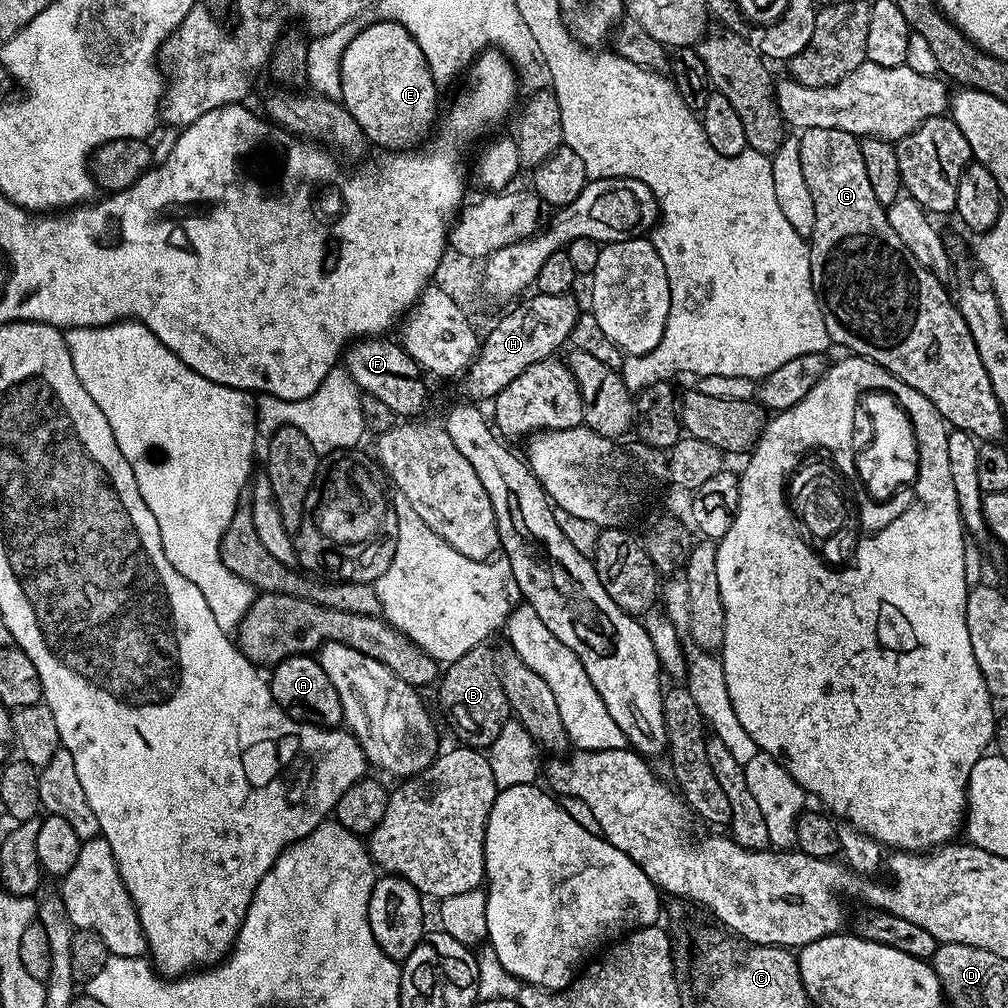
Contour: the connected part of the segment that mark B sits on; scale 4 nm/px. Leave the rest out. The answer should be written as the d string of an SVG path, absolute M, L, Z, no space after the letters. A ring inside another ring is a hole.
M483 643L474 650L466 650L462 658L443 669L438 680L440 704L448 711L456 727L456 736L460 739L457 741L461 745L481 750L491 749L502 726L510 719L506 690L502 690L500 671L496 665L497 649L488 647L487 643Z

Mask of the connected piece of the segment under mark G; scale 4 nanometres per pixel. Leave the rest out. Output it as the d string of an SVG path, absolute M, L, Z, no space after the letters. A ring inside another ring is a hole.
M806 128L799 133L801 144L801 160L803 177L806 178L806 185L810 188L810 195L814 200L814 209L817 221L814 222L814 230L810 237L808 253L810 254L810 278L816 291L816 303L822 310L829 341L833 345L841 344L848 348L849 353L865 356L868 360L873 360L878 366L885 368L891 376L897 376L906 386L918 390L920 396L925 396L934 406L934 410L944 420L945 425L953 429L966 431L980 442L996 442L1001 439L1004 432L1005 409L1000 407L998 398L994 394L994 386L990 386L990 378L986 374L986 366L982 366L982 358L978 358L978 346L974 346L974 338L970 338L970 330L962 318L956 301L944 289L945 281L937 276L930 268L923 268L910 254L910 250L894 234L894 226L890 226L886 208L879 204L874 198L873 187L866 176L865 163L862 160L862 150L860 140L851 136L846 130L822 130L821 128Z

